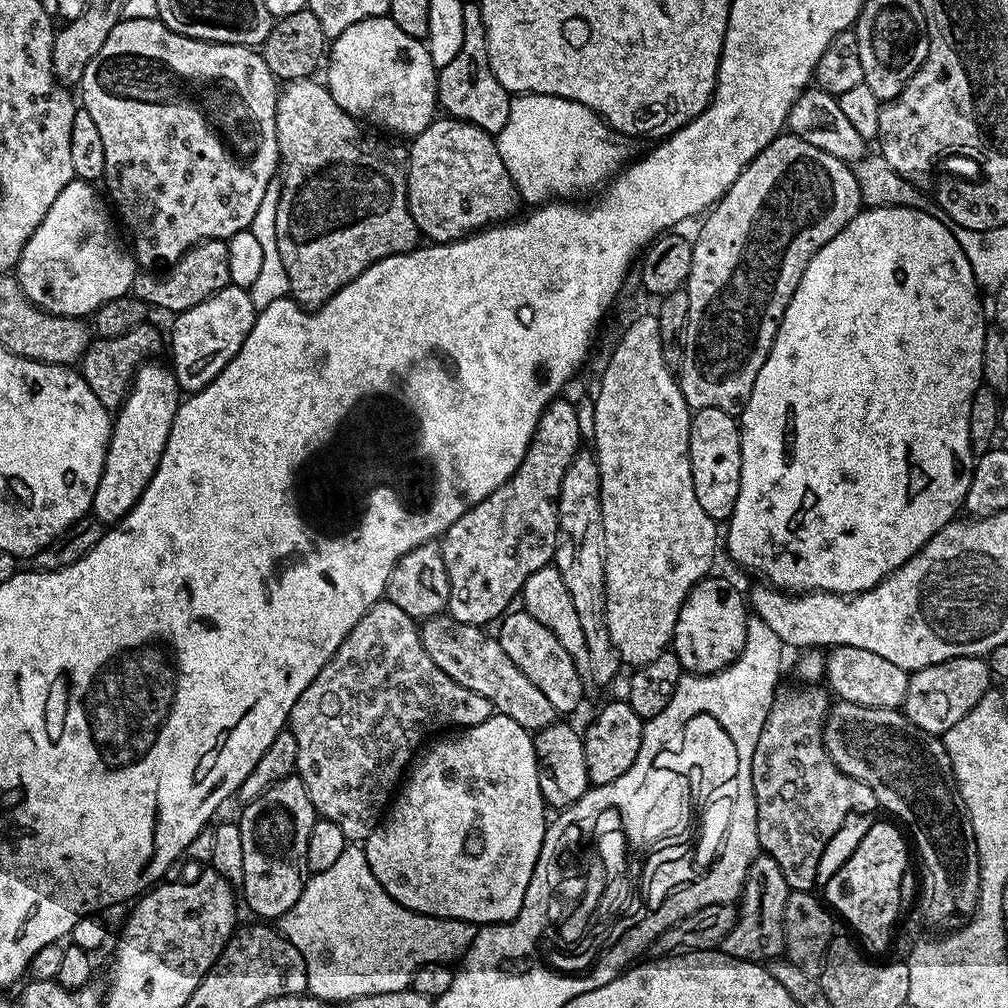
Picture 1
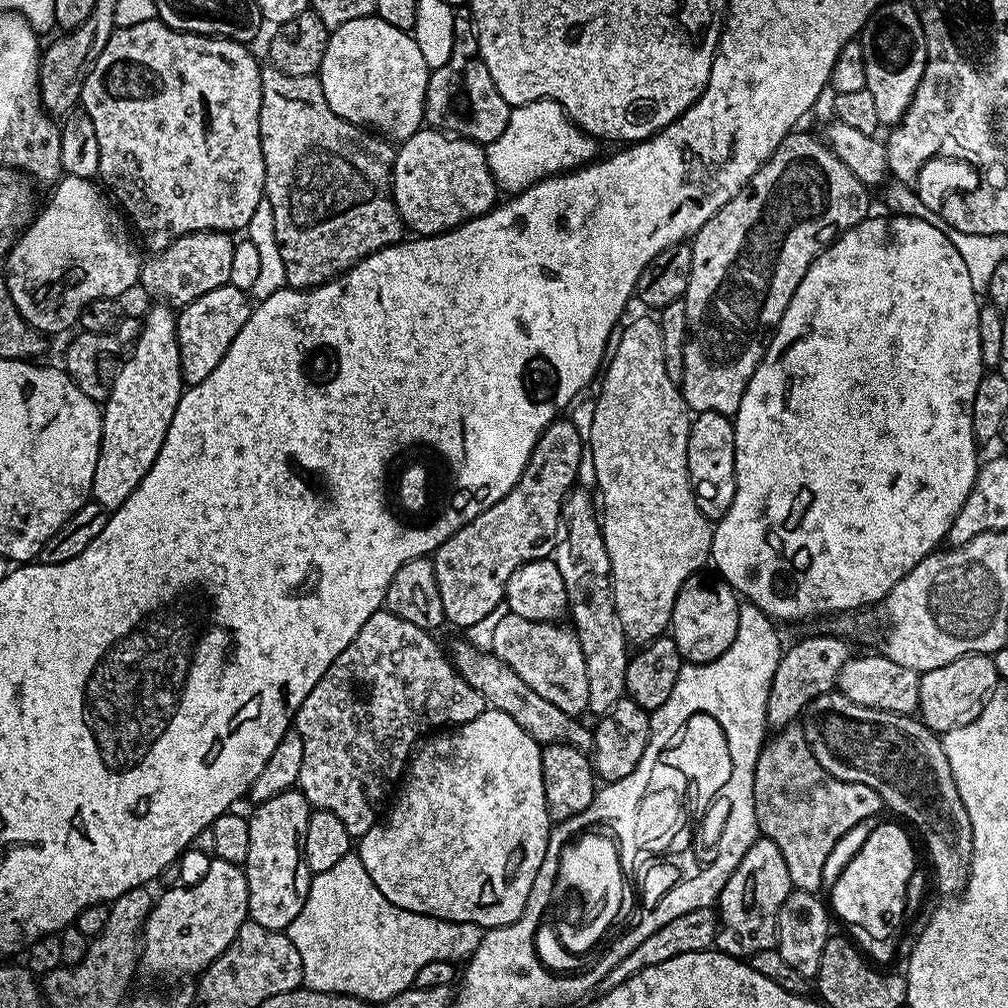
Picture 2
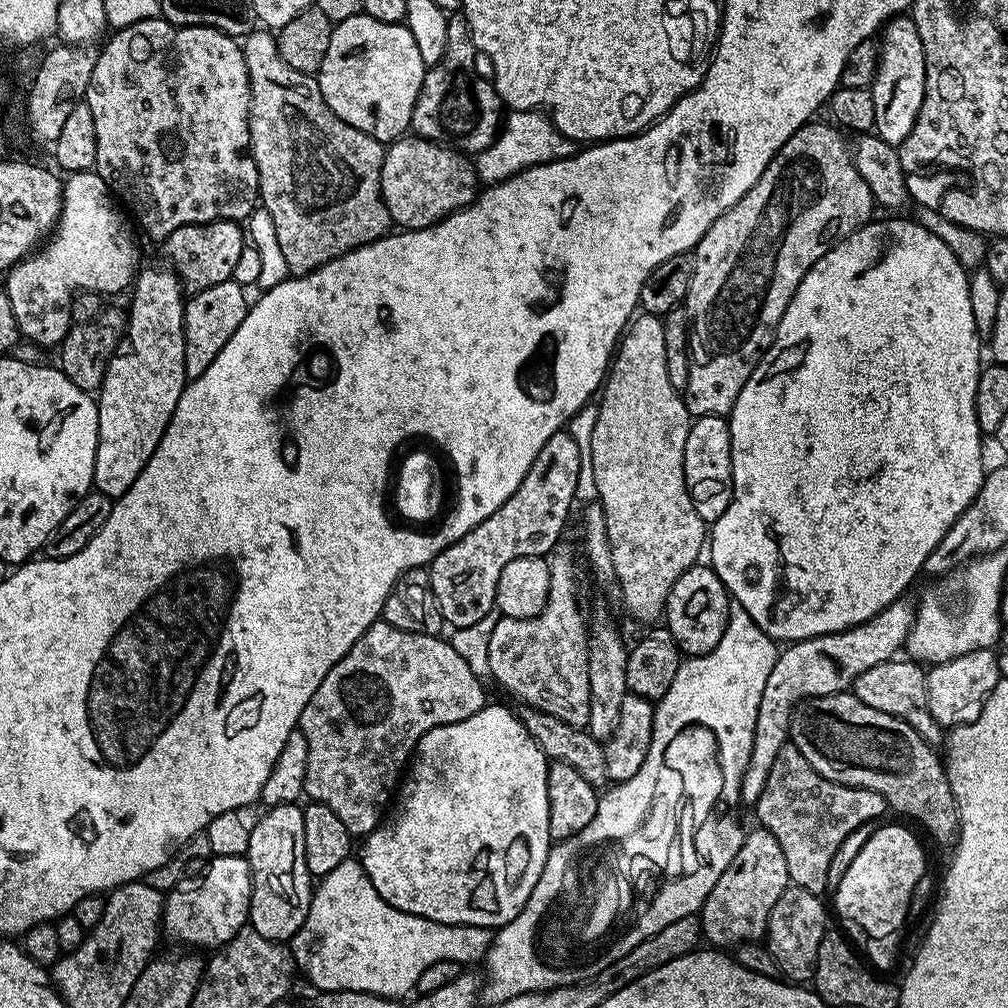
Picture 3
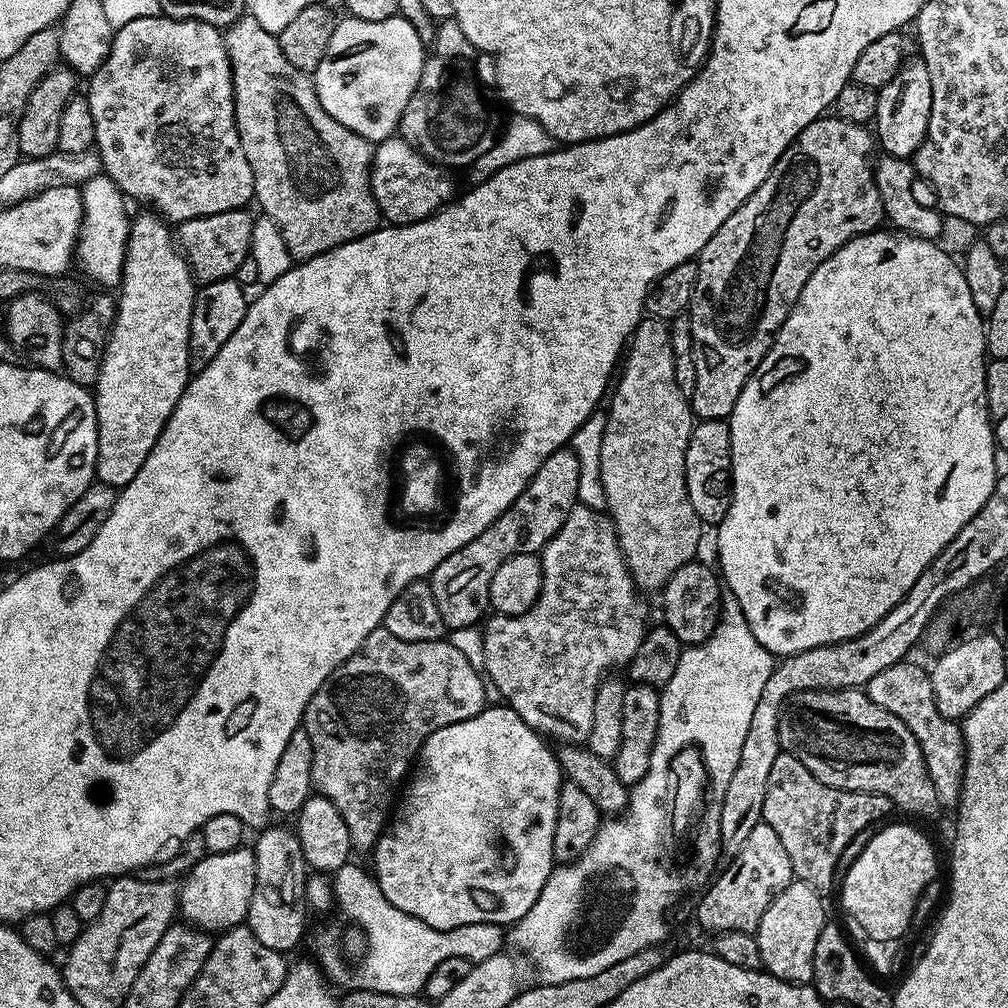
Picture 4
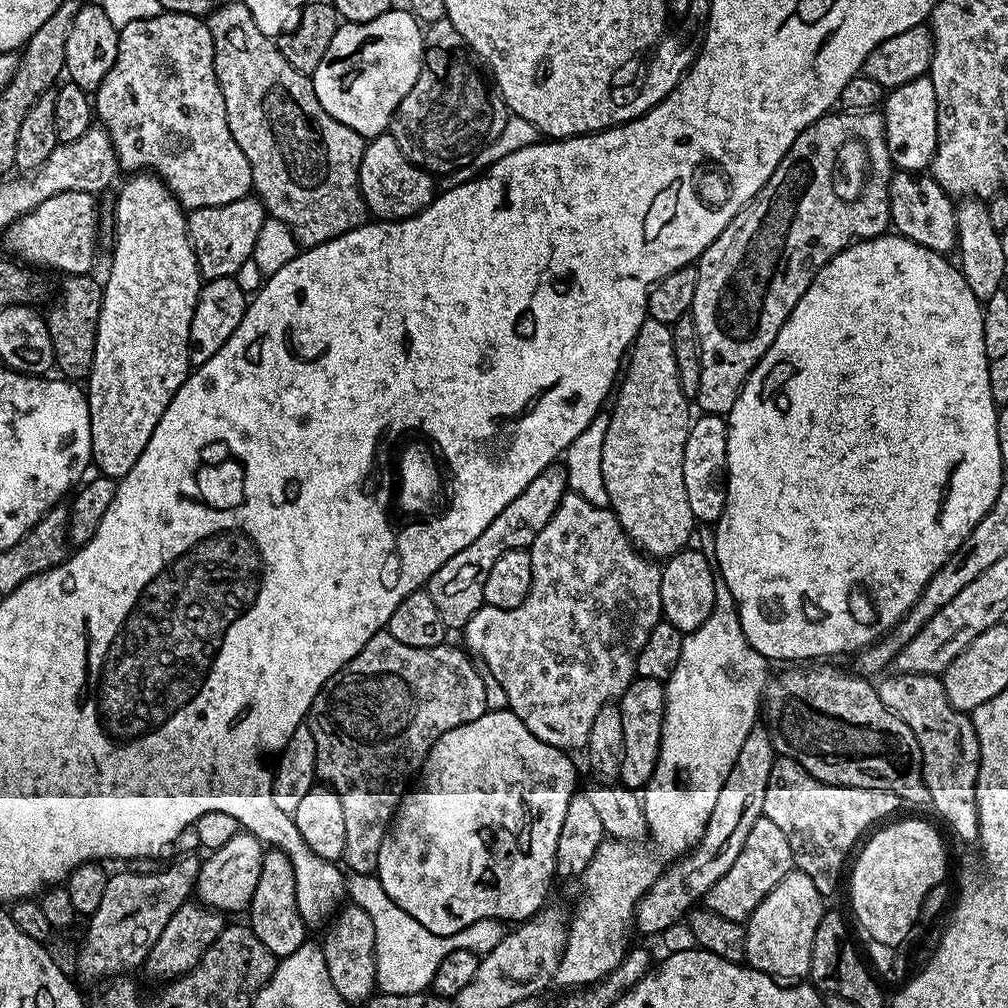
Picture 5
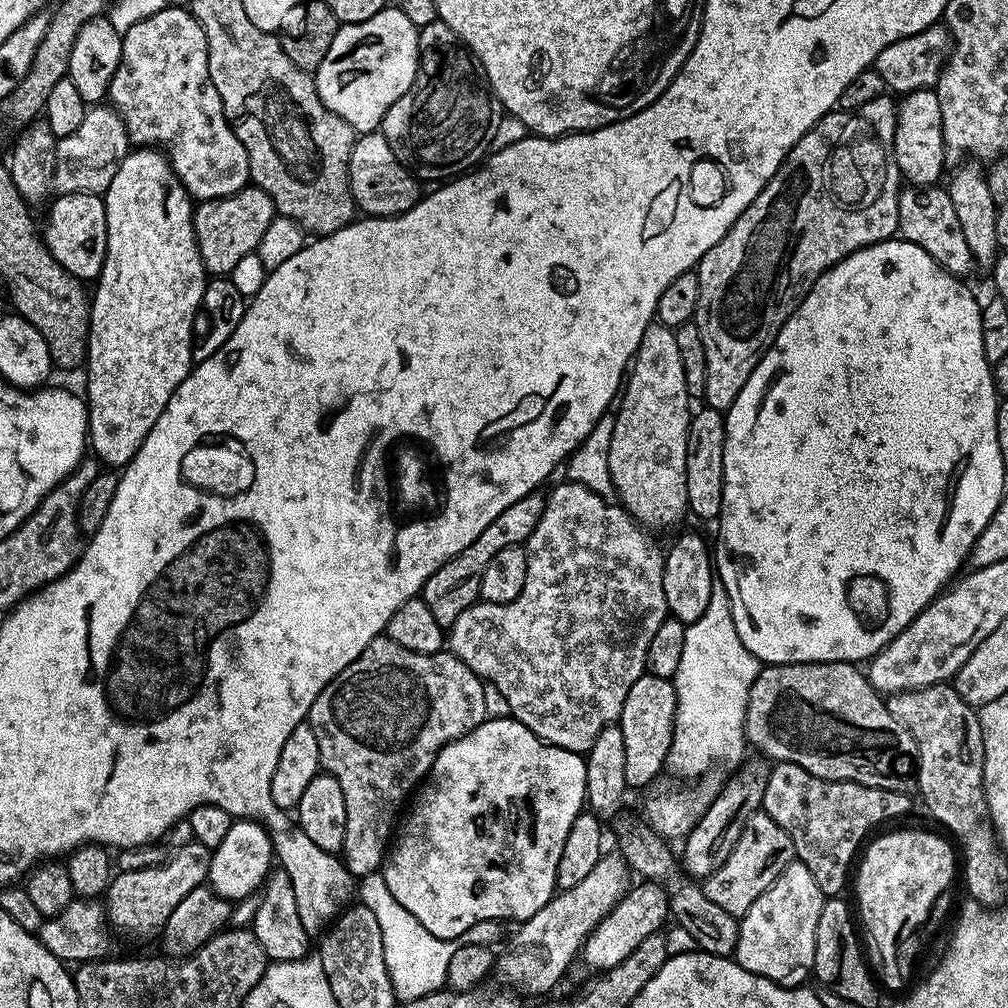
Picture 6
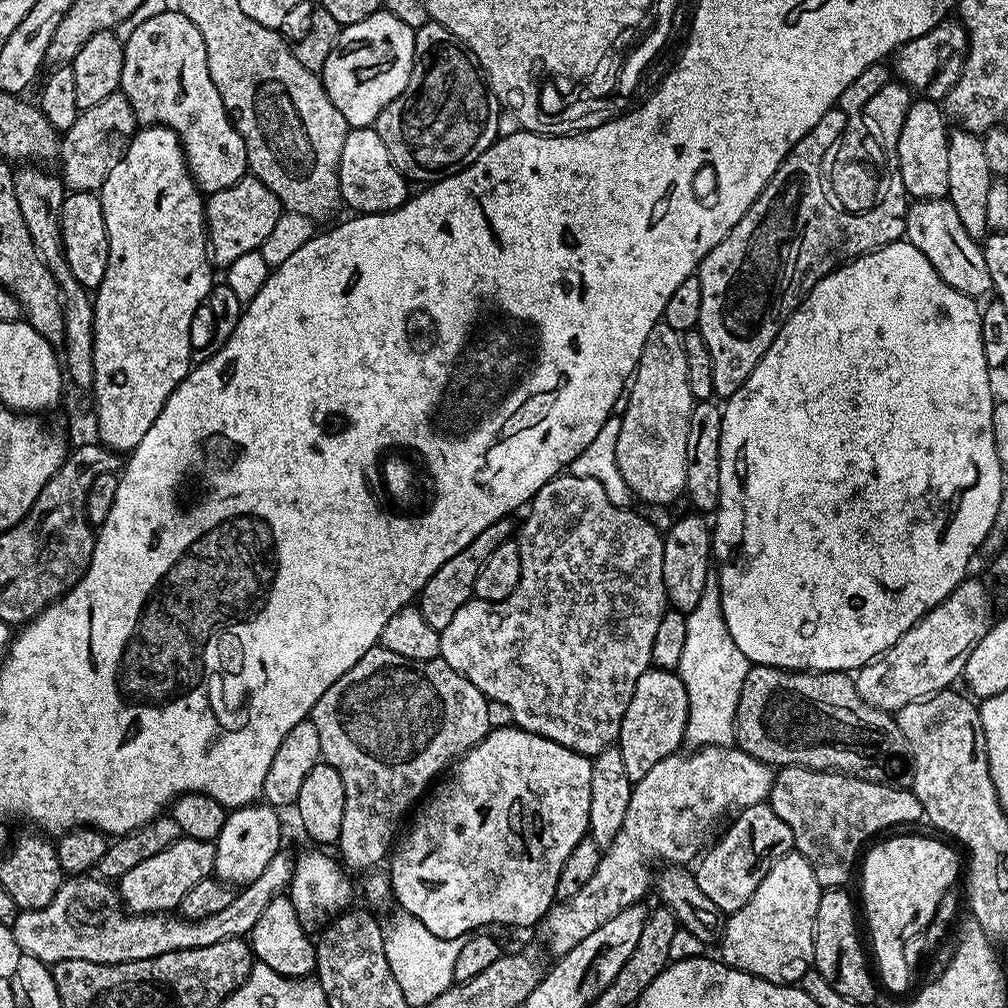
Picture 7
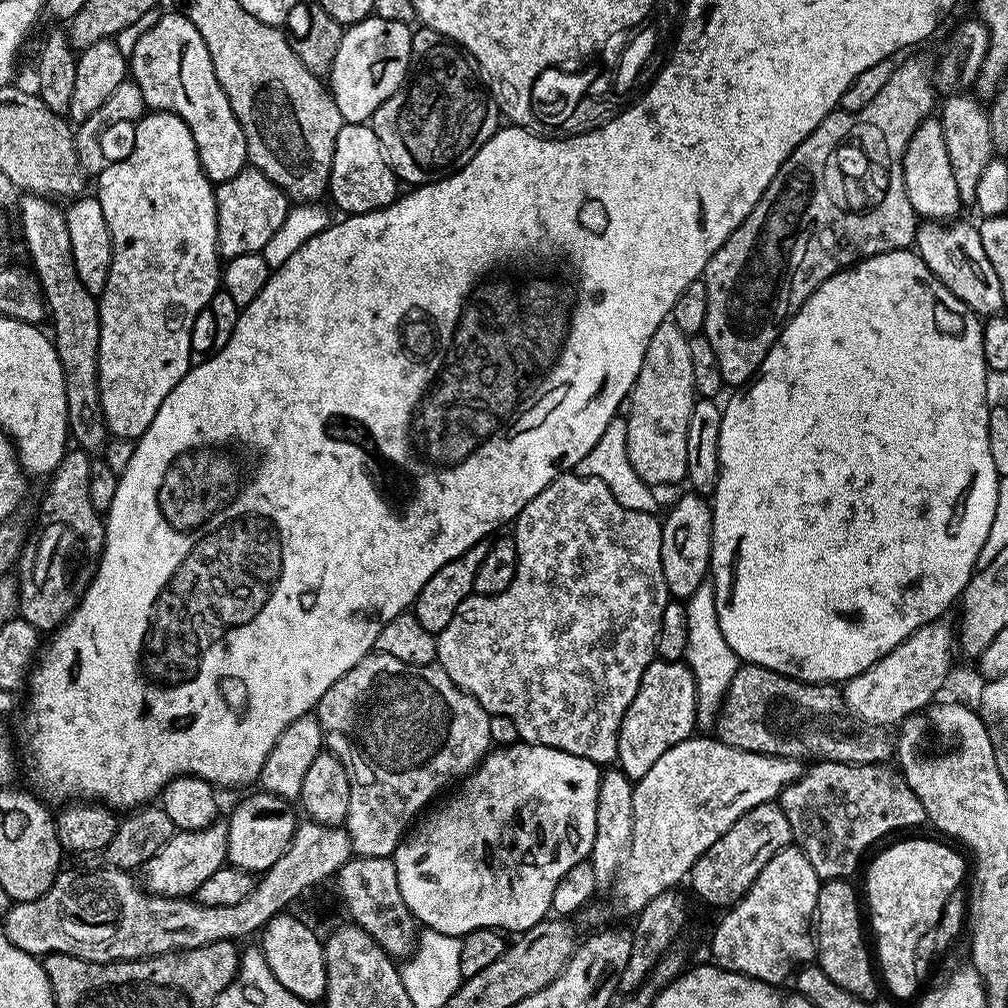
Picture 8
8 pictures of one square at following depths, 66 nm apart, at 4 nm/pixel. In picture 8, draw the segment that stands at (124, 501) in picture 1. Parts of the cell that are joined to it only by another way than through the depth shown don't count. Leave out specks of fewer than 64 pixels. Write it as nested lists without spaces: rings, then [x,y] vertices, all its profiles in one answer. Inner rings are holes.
[[[157,112],[145,115],[135,125],[134,151],[124,160],[114,162],[99,173],[100,192],[98,199],[102,206],[102,214],[106,214],[106,226],[112,239],[112,265],[106,278],[104,291],[98,297],[100,306],[100,349],[98,350],[98,370],[100,371],[100,401],[104,411],[104,423],[109,433],[121,440],[139,440],[142,433],[154,422],[154,414],[158,414],[158,406],[166,402],[166,394],[178,386],[181,378],[188,373],[192,360],[192,327],[200,316],[200,311],[207,309],[212,303],[212,296],[222,284],[222,257],[216,249],[218,242],[218,226],[216,225],[216,194],[214,185],[208,175],[202,170],[198,150],[186,122],[172,112]]]

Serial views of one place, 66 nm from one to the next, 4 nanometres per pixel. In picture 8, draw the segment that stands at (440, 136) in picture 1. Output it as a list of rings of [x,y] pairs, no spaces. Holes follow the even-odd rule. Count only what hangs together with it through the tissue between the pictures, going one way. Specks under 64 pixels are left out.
[[[345,122],[338,130],[338,138],[334,142],[334,158],[328,179],[328,192],[333,202],[341,208],[341,213],[361,216],[390,206],[398,198],[396,187],[398,181],[372,127],[367,123]]]

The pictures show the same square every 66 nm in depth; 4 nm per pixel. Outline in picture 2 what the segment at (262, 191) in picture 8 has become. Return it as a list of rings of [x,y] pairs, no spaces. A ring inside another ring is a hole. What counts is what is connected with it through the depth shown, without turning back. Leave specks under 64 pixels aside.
[[[191,232],[190,234],[186,234],[182,238],[178,238],[172,242],[170,246],[163,248],[161,252],[149,255],[147,259],[141,263],[139,287],[141,289],[145,288],[145,290],[148,291],[154,299],[156,299],[153,301],[163,302],[168,306],[183,306],[185,304],[189,304],[190,302],[194,302],[198,298],[202,298],[202,294],[210,294],[210,290],[218,290],[218,286],[226,286],[227,284],[230,284],[230,269],[232,265],[232,259],[234,258],[235,245],[236,240],[226,232]]]

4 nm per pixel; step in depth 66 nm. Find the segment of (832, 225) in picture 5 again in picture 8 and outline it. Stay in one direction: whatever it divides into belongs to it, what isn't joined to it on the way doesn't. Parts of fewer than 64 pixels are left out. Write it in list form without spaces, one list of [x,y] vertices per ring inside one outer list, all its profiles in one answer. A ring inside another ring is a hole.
[[[912,56],[909,60],[904,60],[901,64],[897,63],[895,67],[893,67],[892,73],[890,74],[890,82],[886,82],[886,86],[882,86],[881,92],[874,97],[874,102],[870,102],[870,106],[863,108],[858,115],[855,112],[846,112],[843,110],[837,110],[828,115],[827,118],[823,120],[823,122],[821,122],[820,125],[818,125],[817,128],[815,128],[815,130],[813,130],[813,132],[810,133],[795,150],[792,151],[790,158],[786,158],[786,162],[782,162],[782,166],[778,170],[778,174],[774,174],[774,182],[770,182],[770,186],[766,186],[766,190],[762,194],[762,198],[754,206],[754,210],[750,210],[748,217],[732,231],[730,238],[726,238],[726,242],[722,245],[722,247],[719,248],[718,251],[716,251],[716,253],[708,260],[708,265],[704,267],[704,274],[702,277],[704,285],[706,286],[706,322],[704,323],[704,330],[702,334],[710,342],[710,346],[714,346],[714,355],[718,358],[718,366],[722,369],[722,378],[724,379],[725,385],[731,386],[731,384],[740,384],[736,386],[744,386],[747,385],[753,377],[755,377],[756,373],[759,372],[760,367],[762,366],[762,362],[766,358],[766,354],[770,349],[772,349],[776,339],[780,337],[781,325],[779,323],[776,324],[776,320],[780,320],[779,322],[787,321],[788,317],[794,315],[796,311],[802,307],[802,305],[806,302],[806,298],[810,298],[810,294],[814,294],[816,287],[818,287],[822,282],[826,282],[826,278],[830,278],[833,274],[842,271],[844,268],[853,267],[856,261],[865,260],[867,256],[876,256],[880,252],[893,252],[899,248],[911,249],[913,245],[915,245],[918,217],[916,215],[916,211],[914,210],[914,206],[910,206],[910,198],[906,194],[906,182],[904,181],[904,155],[906,154],[906,146],[910,142],[910,138],[914,134],[914,130],[921,122],[929,119],[930,112],[928,112],[928,107],[930,107],[936,100],[935,94],[932,93],[932,84],[928,81],[928,75],[930,75],[931,72],[931,66],[928,65],[922,57]]]

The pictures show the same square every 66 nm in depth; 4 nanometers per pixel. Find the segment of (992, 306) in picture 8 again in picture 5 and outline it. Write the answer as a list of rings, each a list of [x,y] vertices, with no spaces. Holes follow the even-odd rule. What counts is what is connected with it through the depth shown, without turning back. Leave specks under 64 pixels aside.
[[[893,171],[888,187],[891,227],[901,236],[918,246],[926,246],[941,254],[948,254],[956,246],[956,204],[953,197],[938,186],[928,174]]]

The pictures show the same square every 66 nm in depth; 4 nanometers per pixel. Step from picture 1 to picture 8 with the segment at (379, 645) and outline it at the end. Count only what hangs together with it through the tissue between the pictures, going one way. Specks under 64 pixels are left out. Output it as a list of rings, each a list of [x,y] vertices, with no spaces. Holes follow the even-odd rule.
[[[381,652],[364,656],[362,662],[358,662],[349,672],[342,674],[342,678],[338,678],[338,682],[334,682],[334,686],[330,686],[330,690],[326,690],[326,694],[322,694],[322,698],[316,703],[314,715],[316,721],[320,723],[320,729],[324,735],[324,748],[340,759],[342,766],[346,766],[346,774],[350,778],[350,810],[348,817],[344,819],[343,827],[352,839],[353,853],[360,858],[365,856],[392,856],[413,823],[412,815],[422,811],[435,798],[436,792],[442,791],[451,780],[460,782],[475,772],[476,765],[488,755],[493,747],[488,720],[490,713],[470,693],[459,688],[446,674],[446,670],[440,667],[439,663],[433,662],[414,666],[406,662],[398,662],[398,658],[390,658],[390,654],[382,654]]]

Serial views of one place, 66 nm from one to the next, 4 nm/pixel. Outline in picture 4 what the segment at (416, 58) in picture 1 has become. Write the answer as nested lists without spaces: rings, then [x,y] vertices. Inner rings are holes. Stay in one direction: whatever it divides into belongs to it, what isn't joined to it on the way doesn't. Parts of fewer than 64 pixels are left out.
[[[397,14],[382,22],[370,22],[357,16],[345,15],[337,19],[330,46],[326,46],[326,55],[316,67],[316,93],[326,114],[346,126],[346,130],[354,130],[354,134],[373,142],[391,140],[397,135],[402,110],[406,110],[406,102],[410,102],[410,94],[414,94],[422,78],[425,55],[426,44],[420,40],[418,31],[406,17]]]

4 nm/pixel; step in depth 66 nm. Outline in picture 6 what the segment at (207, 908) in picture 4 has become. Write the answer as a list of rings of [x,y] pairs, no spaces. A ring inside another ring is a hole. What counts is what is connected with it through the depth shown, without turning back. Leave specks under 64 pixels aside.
[[[252,818],[237,819],[230,826],[230,834],[212,852],[207,883],[221,899],[237,902],[247,896],[255,897],[263,889],[264,881],[274,868],[274,853],[269,829]]]

